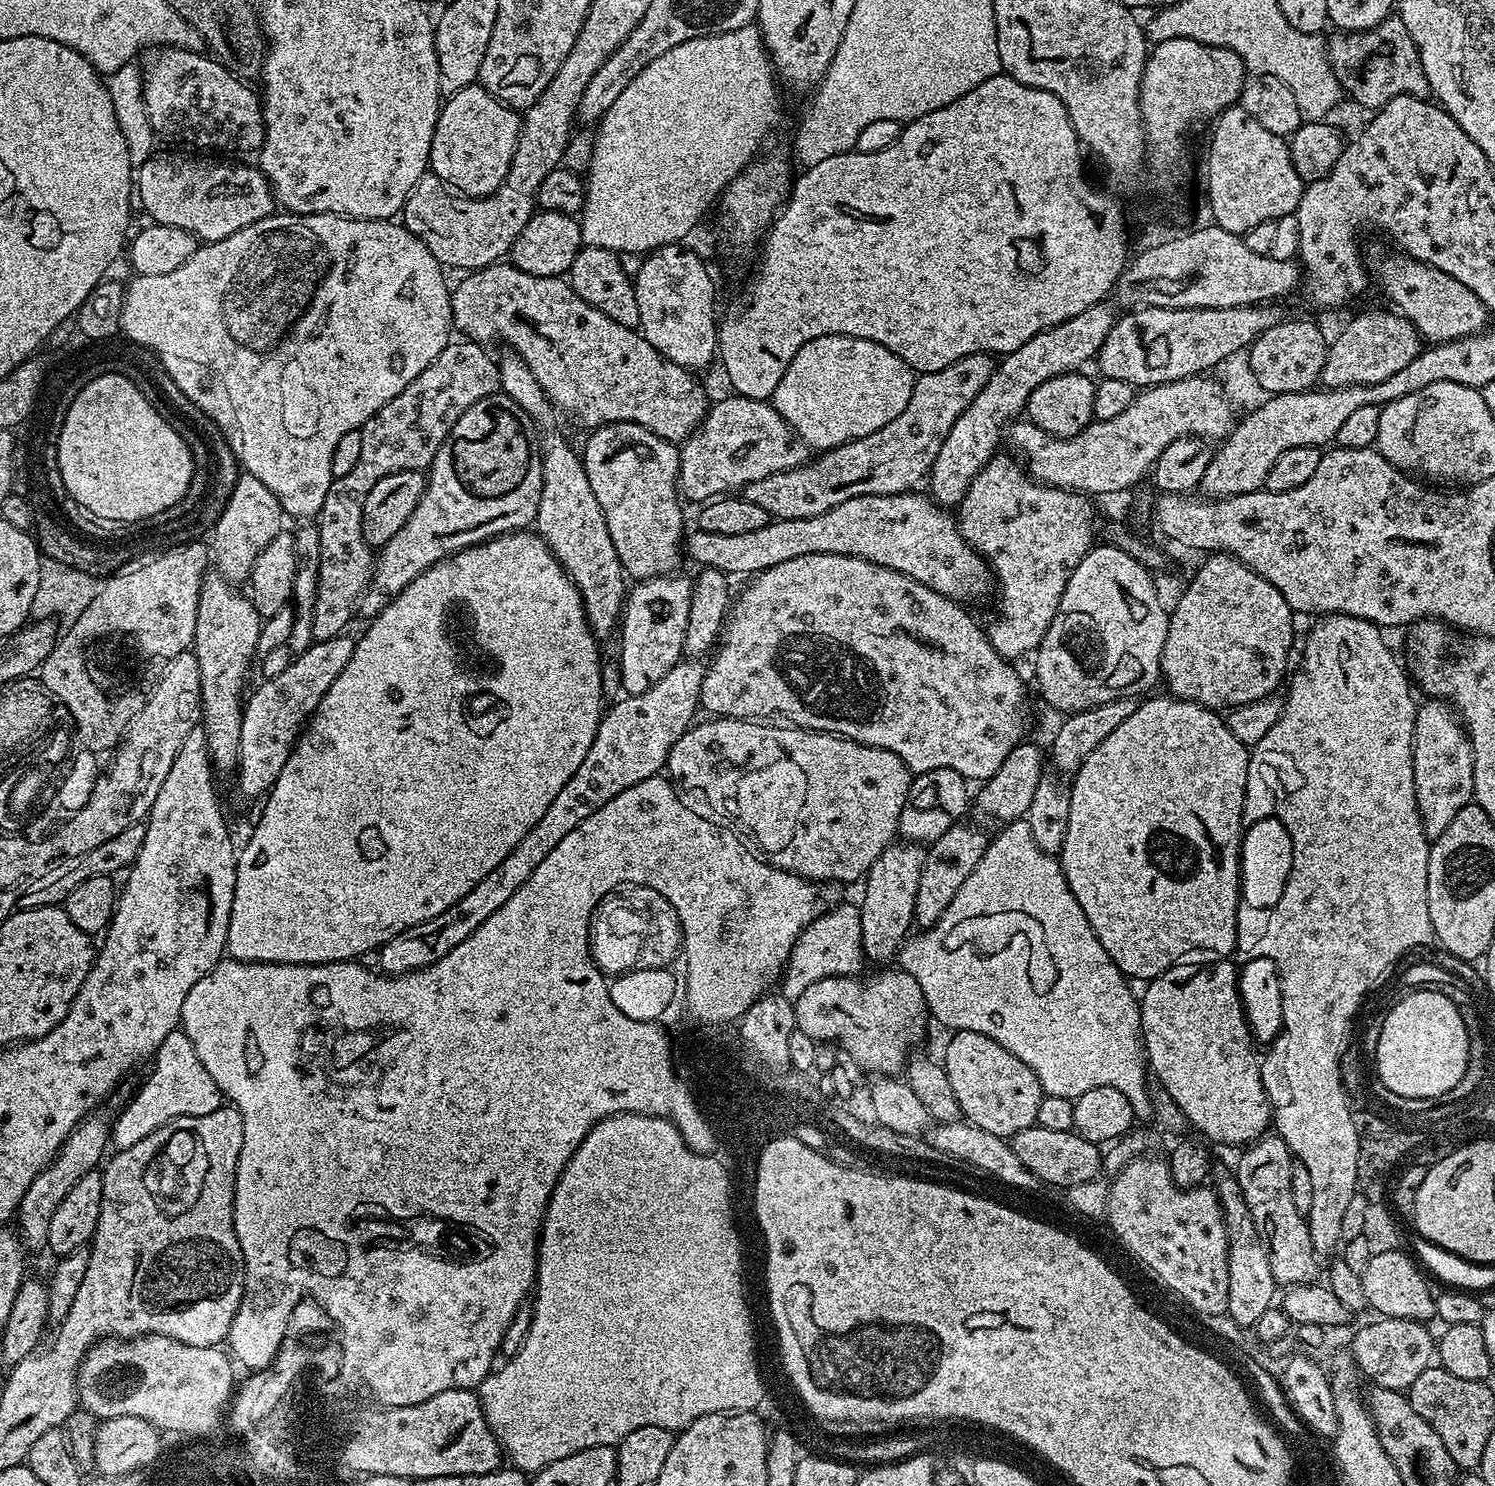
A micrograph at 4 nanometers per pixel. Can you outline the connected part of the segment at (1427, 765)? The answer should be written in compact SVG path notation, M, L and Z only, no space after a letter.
M1435 698L1421 703L1416 709L1416 725L1412 735L1412 765L1414 766L1414 794L1429 841L1436 840L1454 822L1454 814L1474 797L1474 754L1472 743L1463 723L1447 703Z

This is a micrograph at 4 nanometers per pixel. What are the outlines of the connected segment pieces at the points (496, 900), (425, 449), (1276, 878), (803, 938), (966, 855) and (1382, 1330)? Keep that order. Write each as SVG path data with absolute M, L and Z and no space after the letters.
M681 658L659 682L650 686L650 690L642 690L642 694L633 696L625 695L615 701L609 707L612 709L609 712L607 709L601 715L596 737L586 758L582 758L582 766L578 766L570 782L558 790L558 798L554 798L546 814L534 822L530 834L526 834L526 838L522 838L522 842L518 842L518 846L514 846L514 850L510 850L510 854L506 854L506 858L502 858L502 862L498 862L498 866L494 866L494 870L490 870L490 874L486 874L486 878L482 878L482 882L478 882L470 894L466 894L466 898L458 898L458 902L442 910L438 918L418 922L418 926L408 928L390 938L390 942L380 945L379 971L390 976L401 976L403 972L413 972L446 958L446 954L450 954L454 946L466 942L466 938L470 938L470 934L474 934L474 930L478 930L478 926L482 926L482 922L486 922L494 910L501 908L513 894L522 890L546 854L550 854L550 850L554 850L554 846L558 846L558 842L562 842L562 838L566 838L574 826L590 818L594 810L606 806L610 798L622 794L622 790L663 773L674 742L678 742L678 738L682 738L684 731L692 727L697 719L702 682L707 673L703 659Z
M450 342L446 345L442 354L438 354L438 358L434 358L434 362L430 362L430 366L426 366L426 370L422 370L422 374L418 374L418 378L414 378L414 382L410 382L410 386L406 386L406 390L402 390L398 398L390 398L390 402L386 402L386 406L382 406L382 410L378 410L374 418L364 423L364 427L360 429L362 450L358 453L358 462L354 470L350 470L350 474L335 477L330 490L326 490L326 498L322 502L322 510L318 517L320 545L318 546L318 590L312 611L313 641L341 635L347 629L344 627L347 626L352 612L354 616L357 611L360 595L372 582L374 549L368 545L366 538L362 538L362 506L366 502L366 494L370 494L371 488L374 487L374 482L378 482L378 478L386 478L386 474L402 470L419 472L427 469L460 415L471 404L489 399L495 393L492 391L500 388L500 369L494 356L492 360L491 354L488 353L489 349L483 344L459 343Z
M1260 818L1258 822L1245 827L1241 839L1241 901L1247 909L1271 911L1284 893L1292 869L1293 842L1279 819Z
M841 902L828 912L823 912L794 942L794 950L782 973L782 995L795 1002L802 990L814 986L814 982L822 982L822 978L831 976L851 976L859 973L860 964L864 960L862 946L862 922L860 910L855 903Z
M958 822L942 834L942 838L932 841L927 845L924 853L924 865L922 866L922 878L918 882L918 898L914 902L914 924L917 929L927 930L933 928L946 914L946 906L954 902L954 894L962 890L962 882L970 878L974 866L986 854L988 849L989 833L984 833L982 829L975 828L969 822Z
M1386 1316L1373 1324L1364 1324L1352 1336L1350 1355L1359 1375L1375 1387L1404 1392L1434 1360L1434 1332L1427 1323Z

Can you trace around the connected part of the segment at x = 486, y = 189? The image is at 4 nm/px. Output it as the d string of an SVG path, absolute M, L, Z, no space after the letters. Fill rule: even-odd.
M479 83L451 93L443 101L440 117L434 126L428 159L431 175L465 196L494 194L510 170L520 137L521 119L517 109L495 100Z

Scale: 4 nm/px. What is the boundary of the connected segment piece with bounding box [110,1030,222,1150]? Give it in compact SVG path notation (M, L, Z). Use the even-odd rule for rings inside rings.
M183 1030L166 1034L166 1039L162 1041L162 1046L158 1046L150 1067L152 1073L145 1078L136 1097L121 1110L120 1117L112 1120L110 1144L113 1149L133 1148L155 1128L161 1128L163 1124L169 1124L179 1116L214 1114L214 1110L222 1107L222 1097L214 1078L210 1078L206 1066L202 1066L202 1061L194 1050L194 1042L186 1038Z

